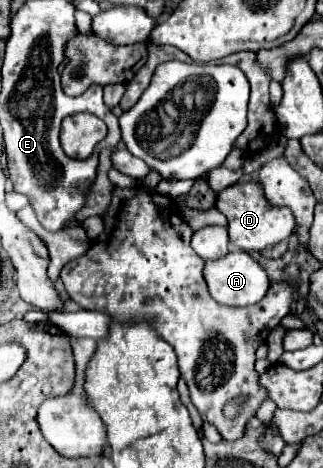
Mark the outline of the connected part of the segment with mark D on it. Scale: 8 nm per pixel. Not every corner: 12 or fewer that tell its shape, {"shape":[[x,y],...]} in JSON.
{"shape":[[256,175],[220,191],[230,245],[260,251],[296,227]]}

